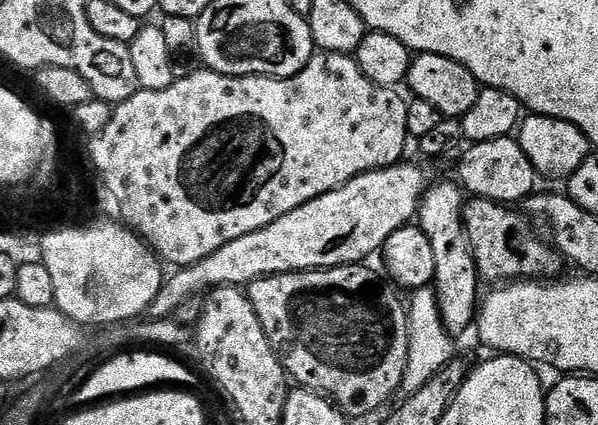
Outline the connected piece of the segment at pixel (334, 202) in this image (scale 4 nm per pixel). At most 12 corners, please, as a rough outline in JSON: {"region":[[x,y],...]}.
{"region":[[368,171],[162,282],[147,315],[265,275],[361,265],[425,171]]}

